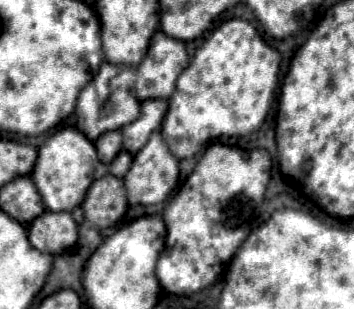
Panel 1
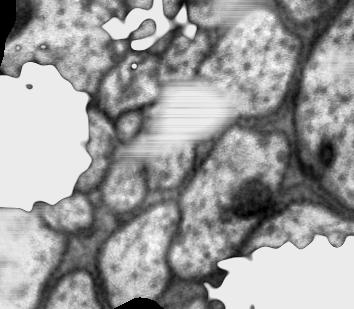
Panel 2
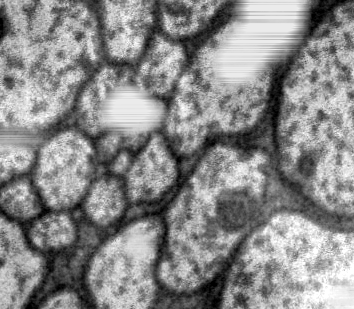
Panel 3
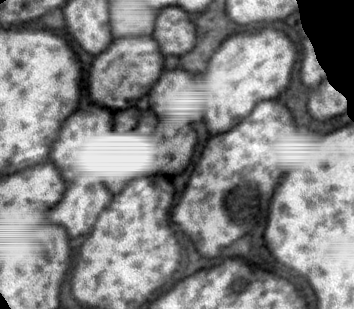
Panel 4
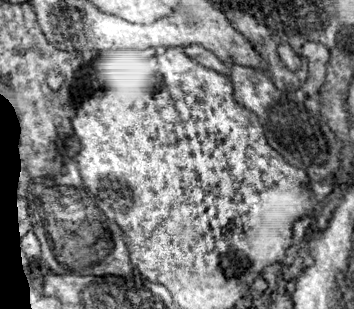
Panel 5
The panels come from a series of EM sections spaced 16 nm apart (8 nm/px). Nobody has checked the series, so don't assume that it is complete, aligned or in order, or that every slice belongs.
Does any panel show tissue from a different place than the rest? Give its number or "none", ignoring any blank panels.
5

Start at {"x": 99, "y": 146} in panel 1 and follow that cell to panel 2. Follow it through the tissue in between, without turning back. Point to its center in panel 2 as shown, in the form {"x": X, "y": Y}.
{"x": 129, "y": 125}

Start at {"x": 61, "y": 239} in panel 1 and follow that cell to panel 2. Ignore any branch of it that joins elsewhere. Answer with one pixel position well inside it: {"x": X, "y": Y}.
{"x": 66, "y": 212}

